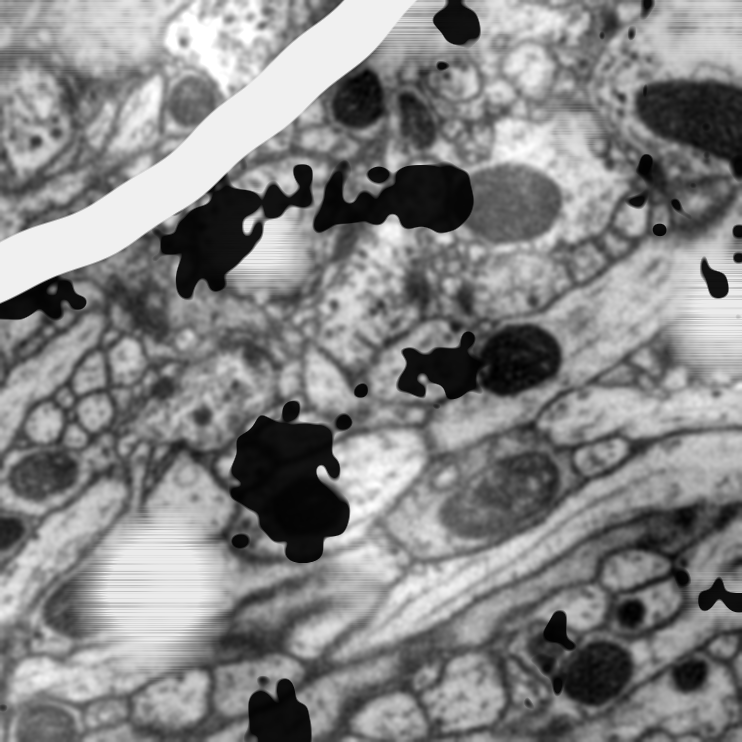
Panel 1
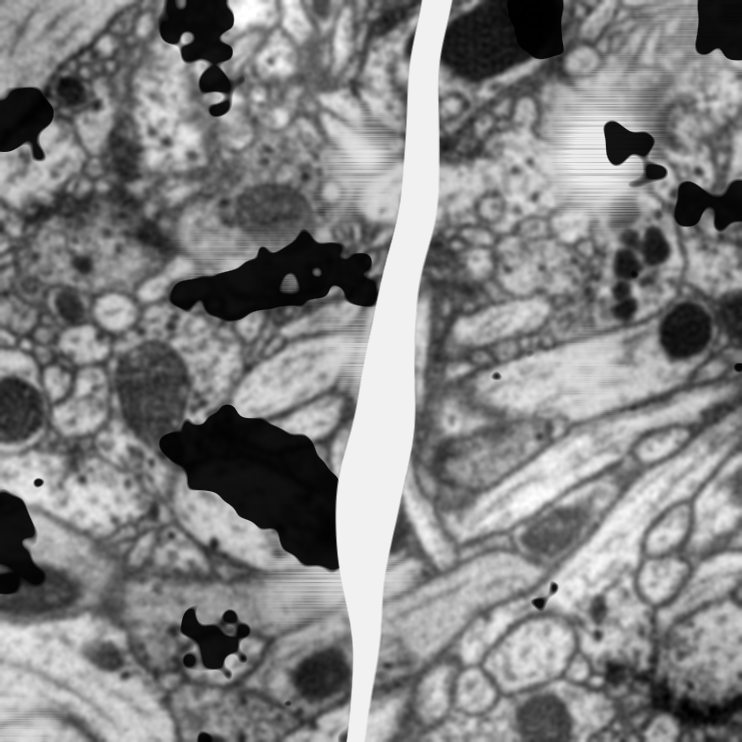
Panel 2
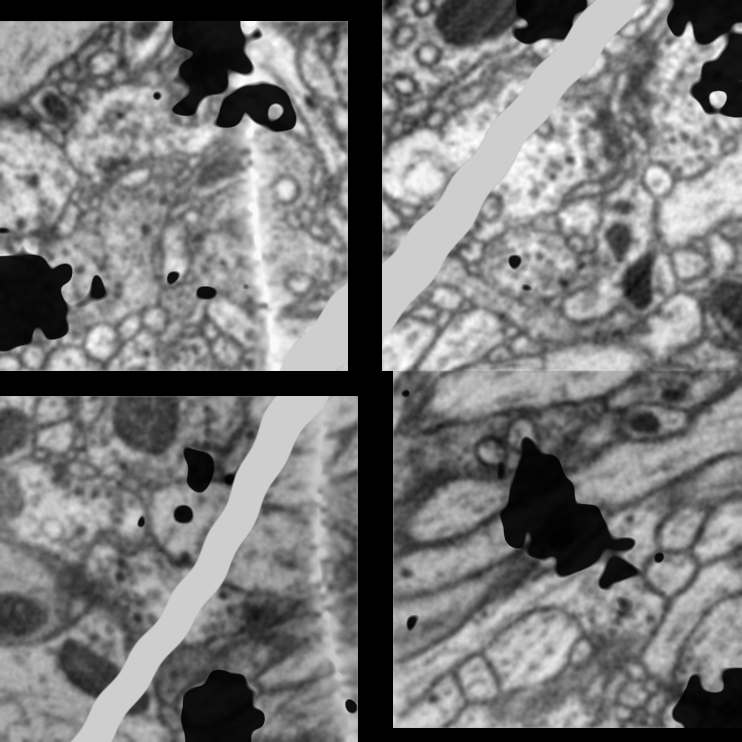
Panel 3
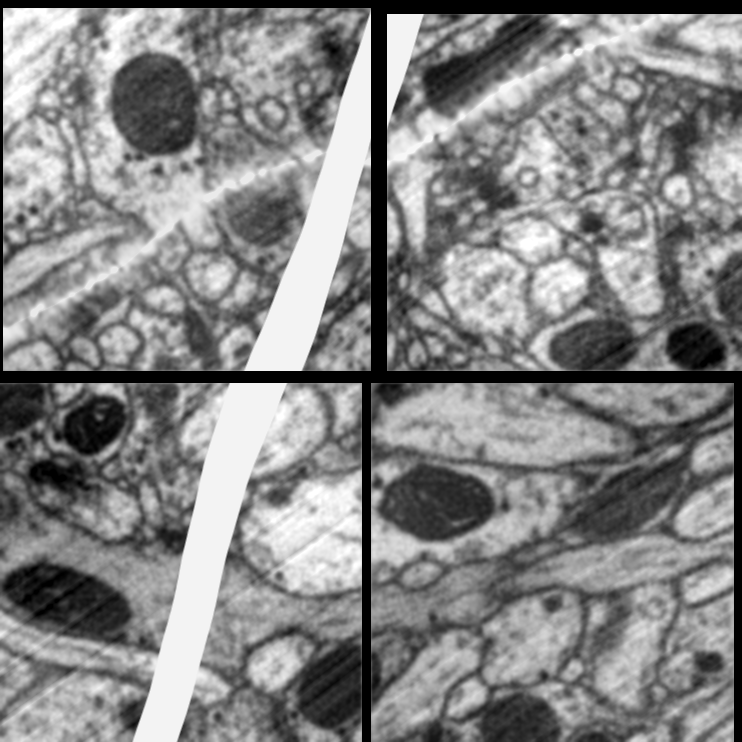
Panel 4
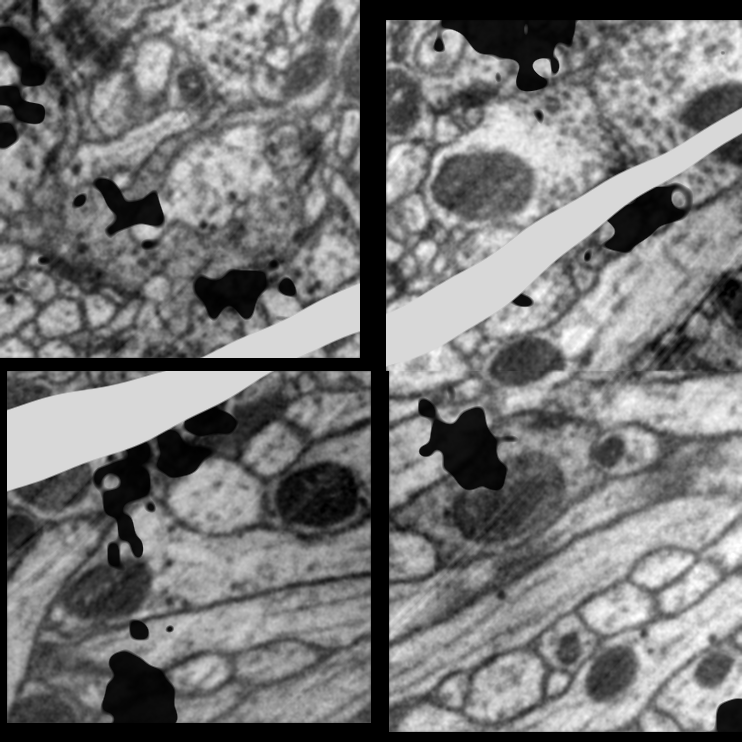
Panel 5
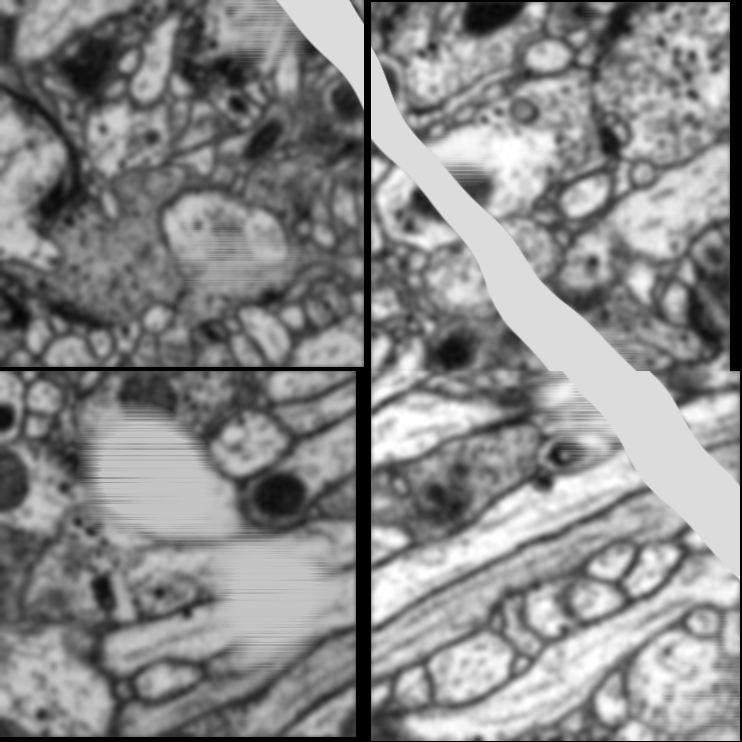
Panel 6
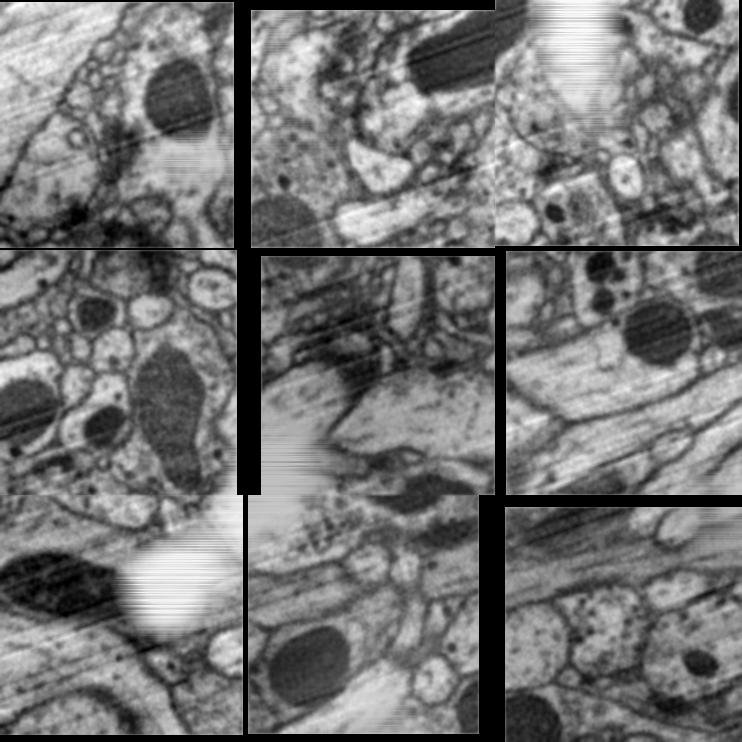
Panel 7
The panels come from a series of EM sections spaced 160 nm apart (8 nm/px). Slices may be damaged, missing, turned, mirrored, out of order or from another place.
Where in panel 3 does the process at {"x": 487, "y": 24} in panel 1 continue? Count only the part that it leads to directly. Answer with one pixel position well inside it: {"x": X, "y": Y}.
{"x": 485, "y": 3}

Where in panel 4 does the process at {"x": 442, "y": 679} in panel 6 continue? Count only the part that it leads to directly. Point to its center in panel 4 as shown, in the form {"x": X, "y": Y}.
{"x": 529, "y": 639}

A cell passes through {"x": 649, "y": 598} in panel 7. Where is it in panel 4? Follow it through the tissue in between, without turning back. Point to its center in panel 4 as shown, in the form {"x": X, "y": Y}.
{"x": 704, "y": 584}

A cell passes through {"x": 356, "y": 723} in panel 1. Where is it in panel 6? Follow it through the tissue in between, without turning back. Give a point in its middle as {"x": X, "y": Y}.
{"x": 563, "y": 678}

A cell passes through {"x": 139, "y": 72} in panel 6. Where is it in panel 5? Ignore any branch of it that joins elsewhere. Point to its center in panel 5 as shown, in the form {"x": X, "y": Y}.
{"x": 150, "y": 75}

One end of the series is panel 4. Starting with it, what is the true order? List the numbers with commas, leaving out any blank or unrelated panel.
4, 7, 2, 3, 6, 5, 1

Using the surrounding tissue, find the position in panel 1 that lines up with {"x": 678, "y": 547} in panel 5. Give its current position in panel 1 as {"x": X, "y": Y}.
{"x": 659, "y": 547}

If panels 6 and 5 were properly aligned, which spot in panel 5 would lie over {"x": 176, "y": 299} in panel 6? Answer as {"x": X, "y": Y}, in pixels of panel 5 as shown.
{"x": 183, "y": 263}

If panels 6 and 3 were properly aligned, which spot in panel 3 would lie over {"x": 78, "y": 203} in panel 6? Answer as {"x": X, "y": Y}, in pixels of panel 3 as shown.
{"x": 69, "y": 218}

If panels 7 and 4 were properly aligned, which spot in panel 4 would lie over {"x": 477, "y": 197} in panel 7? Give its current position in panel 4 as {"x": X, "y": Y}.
{"x": 505, "y": 196}

